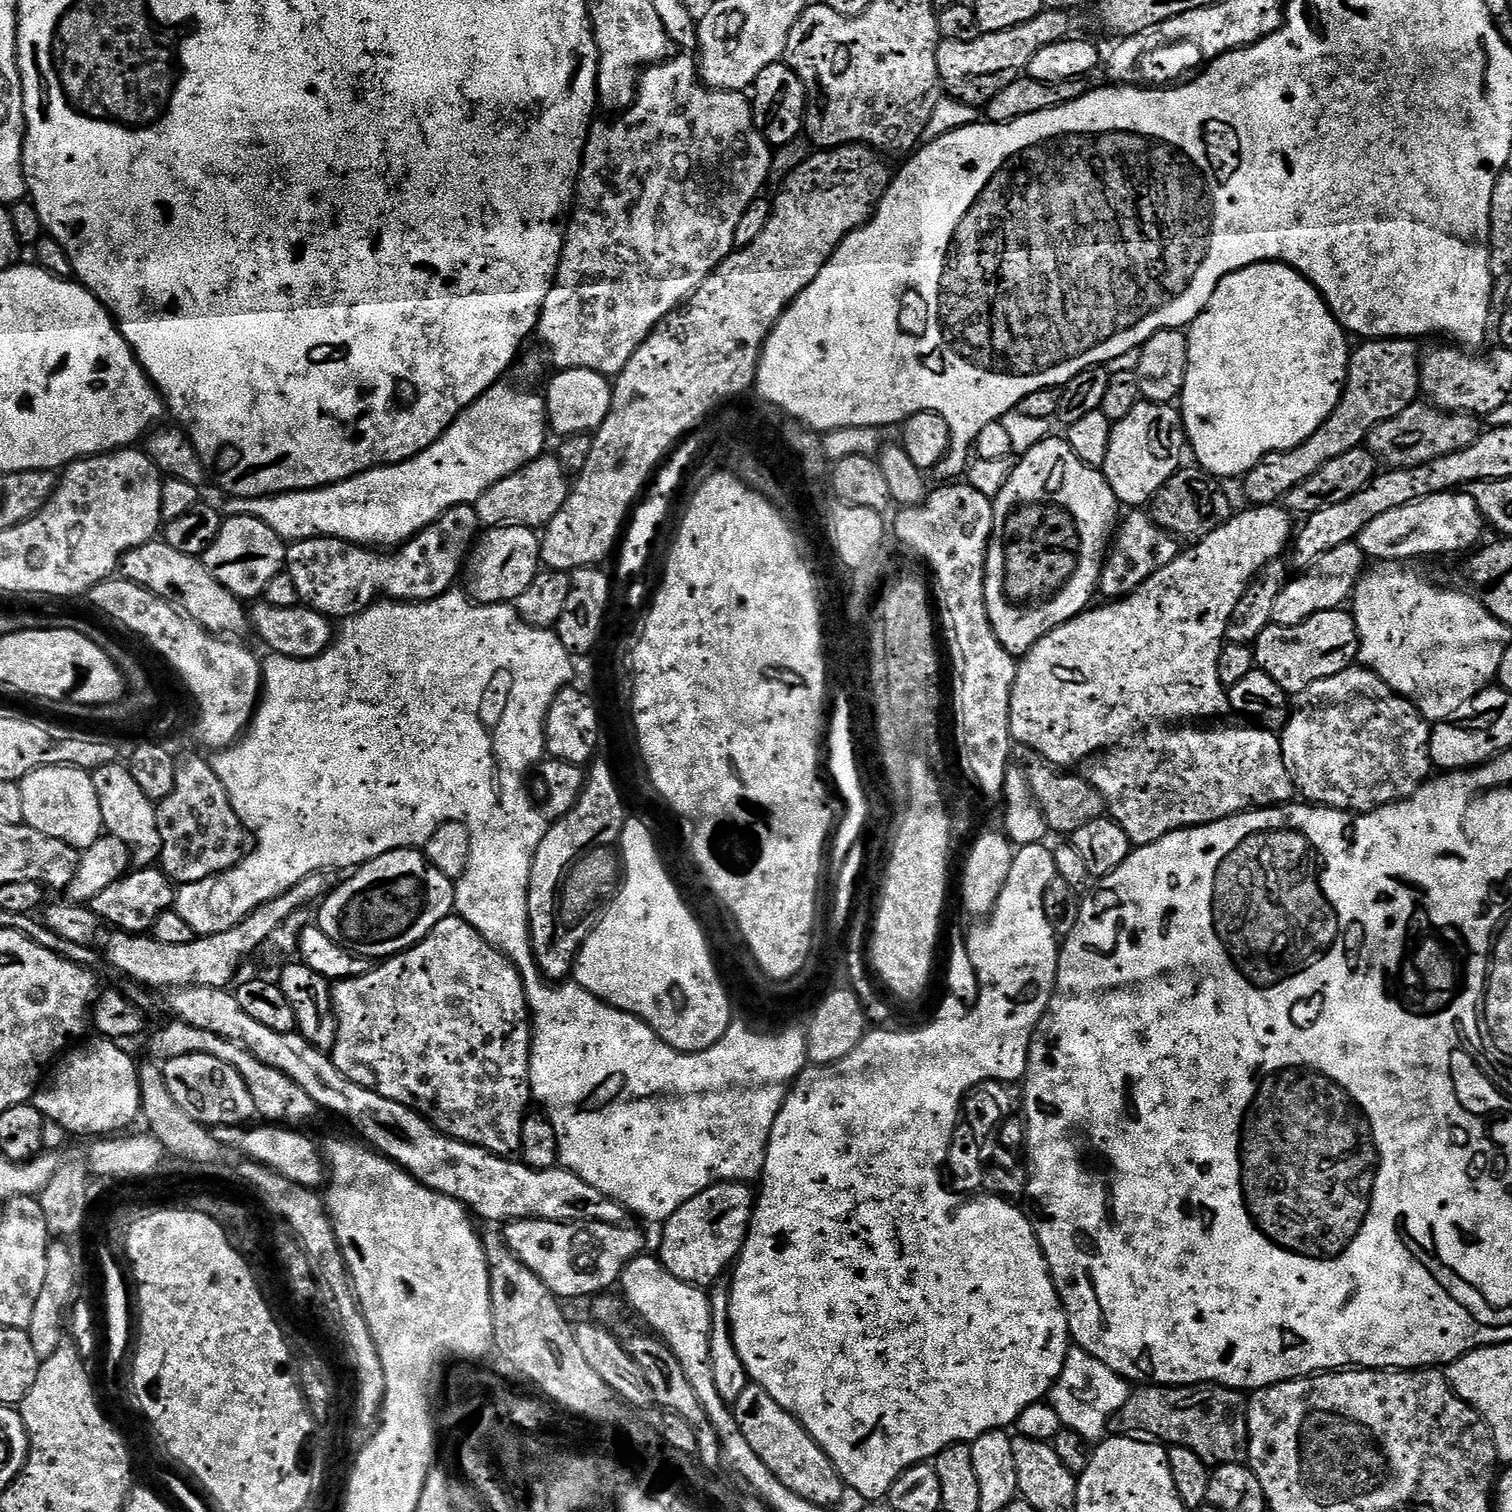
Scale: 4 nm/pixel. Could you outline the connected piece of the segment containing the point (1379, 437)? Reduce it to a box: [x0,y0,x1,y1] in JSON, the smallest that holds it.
[1366,402,1481,468]

